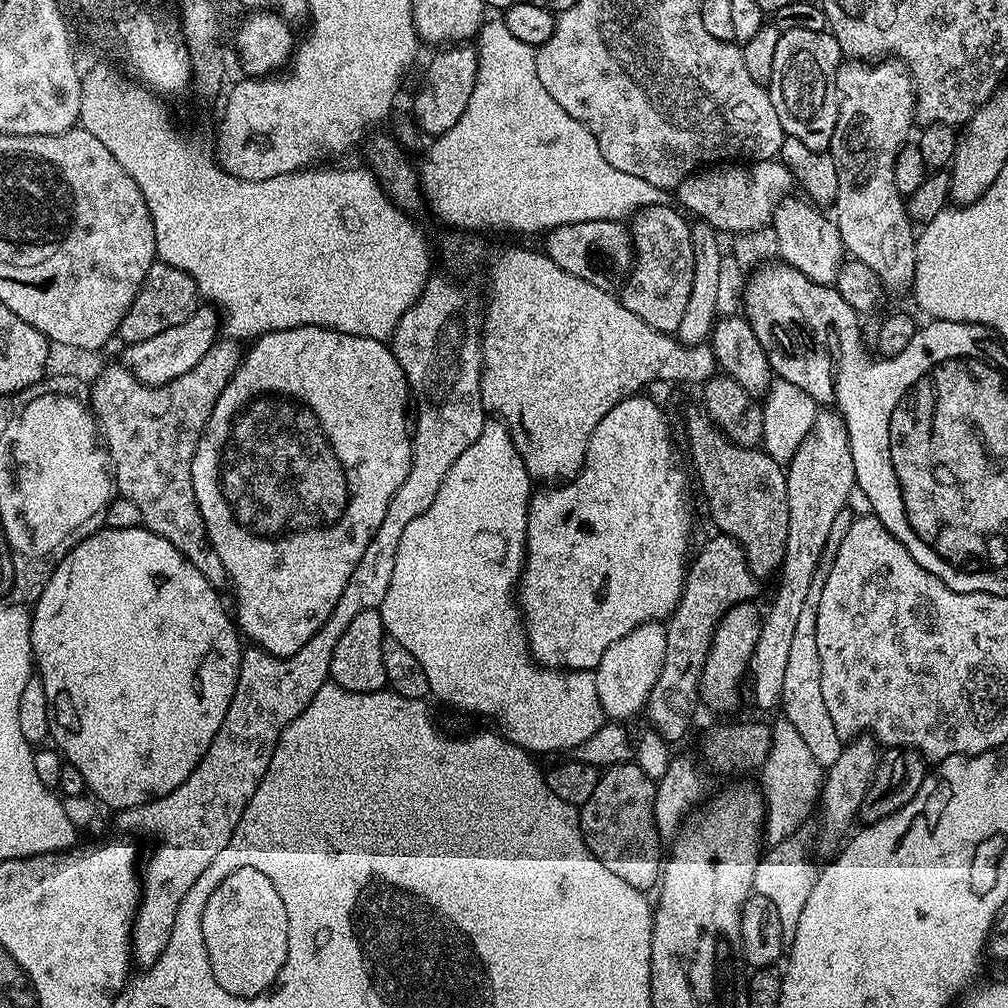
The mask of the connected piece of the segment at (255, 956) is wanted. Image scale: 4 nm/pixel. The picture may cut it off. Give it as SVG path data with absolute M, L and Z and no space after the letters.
M234 870L210 894L206 910L202 910L202 938L206 946L206 956L212 967L214 978L222 990L242 998L254 998L267 990L268 980L276 975L280 960L284 960L284 908L280 908L280 896L268 888L268 880L260 880L256 872Z

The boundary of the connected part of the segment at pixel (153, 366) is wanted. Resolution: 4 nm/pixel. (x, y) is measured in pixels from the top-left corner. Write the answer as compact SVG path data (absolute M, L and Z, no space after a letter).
M197 307L196 313L190 318L186 318L186 322L182 322L178 326L170 326L170 330L162 330L162 334L156 335L155 338L146 338L146 342L127 345L123 349L125 352L122 363L143 384L153 386L165 384L186 374L186 370L194 370L194 366L198 366L198 362L202 362L204 355L216 343L221 328L222 320L215 307Z

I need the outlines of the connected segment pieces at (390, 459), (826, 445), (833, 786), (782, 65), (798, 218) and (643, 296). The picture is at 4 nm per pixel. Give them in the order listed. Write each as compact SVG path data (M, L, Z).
M302 326L301 328L291 328L290 330L264 332L261 336L255 337L247 345L238 370L234 370L230 382L226 382L226 390L222 390L222 394L218 394L218 402L214 402L214 410L210 410L210 418L198 438L198 446L194 450L194 458L192 459L192 485L194 486L194 498L198 502L198 510L202 514L204 528L208 531L208 541L212 543L212 548L218 554L218 558L222 558L222 566L226 566L230 592L236 595L234 623L247 639L248 636L252 639L249 641L255 647L262 649L264 652L269 652L272 656L289 656L298 650L302 650L302 646L306 646L306 642L310 642L310 638L314 638L314 634L318 634L318 630L326 622L326 618L330 618L330 614L334 610L338 598L342 598L342 590L346 590L346 582L350 582L350 574L354 574L354 566L358 566L358 558L362 558L362 554L366 554L366 546L370 546L370 542L374 538L378 526L382 526L389 519L386 514L386 506L390 506L390 498L394 498L398 486L402 486L402 482L406 482L406 474L410 474L411 461L410 389L402 366L397 362L396 355L392 353L391 347L385 341L351 336L345 332L336 332L332 328Z
M817 411L810 434L798 446L794 458L787 465L786 494L790 506L790 526L784 547L784 562L778 569L780 585L772 596L772 605L763 617L758 642L748 663L747 675L752 676L752 696L760 708L774 709L781 703L783 679L801 607L827 538L837 527L836 519L848 504L856 488L854 458L850 454L850 440L839 411Z
M861 734L845 743L838 760L826 768L818 803L818 816L820 814L820 820L824 823L824 833L820 836L822 843L832 844L840 839L843 841L844 831L851 826L852 819L857 819L860 803L874 784L872 779L876 776L876 748L877 741L871 735Z
M790 30L781 32L774 53L774 74L766 85L768 97L782 122L785 136L798 138L810 150L825 151L838 122L839 97L836 93L836 71L842 63L842 53L836 37L825 30Z
M785 199L777 204L776 212L772 215L770 228L776 231L775 247L779 259L792 268L797 268L806 278L819 284L831 285L840 273L840 265L846 259L846 249L835 219L823 216L819 207L805 202L803 199Z
M661 202L642 208L631 217L634 263L626 283L618 292L620 303L630 310L630 314L638 314L638 318L642 318L642 322L646 322L646 326L656 332L669 334L676 334L679 330L679 322L685 313L694 283L692 229L689 222L683 220L685 217L673 208L668 202Z

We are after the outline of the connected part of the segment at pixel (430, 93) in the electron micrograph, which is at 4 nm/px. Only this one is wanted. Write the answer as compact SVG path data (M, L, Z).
M461 42L441 47L432 56L428 64L428 73L424 76L424 89L416 96L412 112L416 115L416 124L428 135L428 138L444 136L466 110L470 94L474 94L474 82L478 78L478 54L471 43Z

